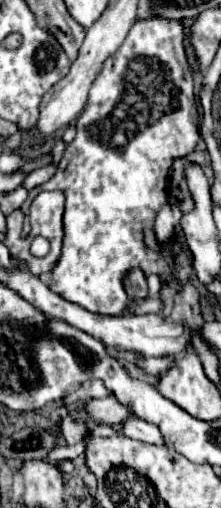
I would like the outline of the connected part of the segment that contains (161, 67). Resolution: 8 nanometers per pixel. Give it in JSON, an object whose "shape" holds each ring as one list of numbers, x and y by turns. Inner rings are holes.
{"shape":[[152,18,152,20,142,20,142,22,136,22,124,44,116,50,116,54,112,58,106,60,100,76,96,78,96,82,92,84,90,88,90,98,88,98,88,104,84,108,84,112,78,116,76,120,76,138,66,146,64,150,64,156,60,160,60,166,56,170,56,174,42,186,36,186,34,190,30,190,26,202,22,204,22,214,24,214,24,232,28,232,28,208,32,204,32,200,38,196,38,192,42,190,62,190,64,196,66,196,66,210,64,210,64,238,62,238,62,254,56,262,56,266,50,270,50,272,44,272,40,274,38,278,52,290,56,292,58,296,62,296,64,300,72,302,72,304,78,304,82,306,84,310,88,312,94,312,94,314,104,314,104,316,122,316,128,308,128,304,132,302,128,296,126,296,126,290,124,290,124,276,132,270,132,268,140,268,144,272,144,276,150,276,150,274,158,274,160,276,160,282,162,284,168,284,170,278,172,278,172,272,174,272,174,262,172,258,168,258,168,254,164,254,164,246,158,242,156,234,154,234,154,218,156,214,160,212,160,208,168,202,168,172,170,172,170,166,174,162,174,158,178,156,186,156,190,152,194,152,194,146,196,142,200,140,200,134,198,134,198,108,196,108,196,98,194,98,194,84,192,84,192,74,190,74,190,66,188,66,188,60,186,60,186,52,184,52,184,28,180,22,176,20,164,20,164,18],[118,136,124,136,124,144,116,144,114,138]]}

